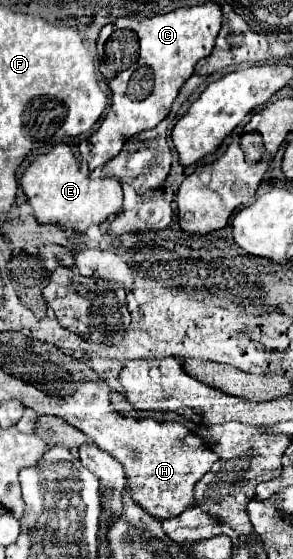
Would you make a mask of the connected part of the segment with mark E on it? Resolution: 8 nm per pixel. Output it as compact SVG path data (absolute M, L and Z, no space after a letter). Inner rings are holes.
M60 143L56 147L52 147L50 153L40 155L22 175L20 185L24 189L24 195L28 197L28 203L34 209L34 217L38 223L58 223L64 229L72 229L78 233L86 233L84 229L88 229L90 225L100 225L110 217L116 217L116 213L122 213L122 185L114 179L114 177L94 177L94 175L84 175L80 171L80 165L74 157L74 153L70 151L68 145Z

